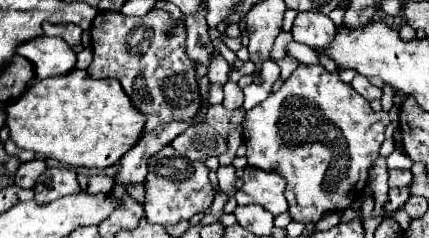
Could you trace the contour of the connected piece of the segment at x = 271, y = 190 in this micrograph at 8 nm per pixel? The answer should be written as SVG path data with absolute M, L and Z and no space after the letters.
M246 167L242 181L244 185L234 195L238 205L262 205L272 215L280 215L288 209L288 201L284 199L286 181L280 175Z

